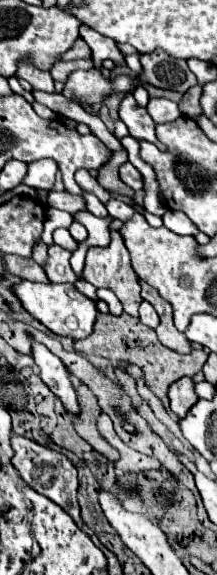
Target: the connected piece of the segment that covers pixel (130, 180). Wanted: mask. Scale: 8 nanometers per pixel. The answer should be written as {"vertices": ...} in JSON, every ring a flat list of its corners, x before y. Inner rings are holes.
{"vertices":[[127,161,119,168,119,176,120,179,123,180,127,186,131,186,135,192,143,188,143,176,141,176,141,172,139,172,131,162]]}

